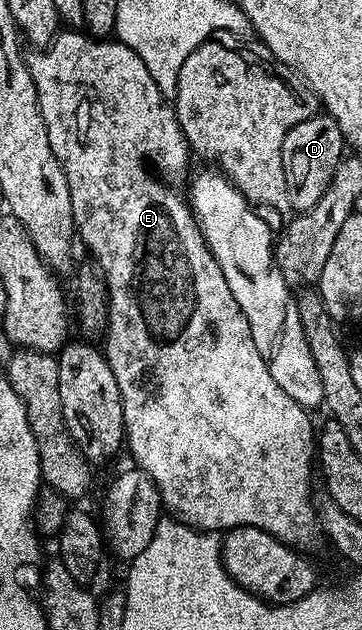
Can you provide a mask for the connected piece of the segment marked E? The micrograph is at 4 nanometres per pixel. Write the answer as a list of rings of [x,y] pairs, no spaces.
[[[66,28],[55,34],[54,41],[41,52],[29,55],[26,67],[30,70],[38,93],[40,112],[48,128],[48,144],[52,144],[52,152],[68,180],[77,237],[81,245],[83,242],[90,249],[89,257],[98,263],[108,284],[110,322],[104,335],[104,353],[112,368],[112,376],[116,376],[116,384],[120,388],[126,425],[124,446],[127,451],[130,449],[130,454],[134,457],[133,465],[154,481],[163,507],[187,526],[207,532],[225,532],[237,526],[255,526],[264,532],[275,534],[287,546],[307,548],[318,536],[320,538],[320,514],[310,495],[310,481],[314,474],[316,478],[316,426],[314,430],[310,423],[311,411],[296,404],[296,400],[292,400],[292,396],[288,396],[284,388],[280,388],[280,384],[272,380],[272,372],[268,372],[268,364],[264,364],[264,356],[260,356],[252,340],[248,320],[240,310],[240,304],[236,304],[236,296],[232,296],[228,280],[224,280],[224,272],[220,272],[220,264],[216,264],[187,199],[183,195],[181,198],[176,191],[169,190],[164,183],[157,182],[146,171],[146,162],[151,162],[162,170],[182,170],[192,159],[191,148],[186,143],[173,105],[162,95],[156,80],[152,80],[152,72],[144,68],[144,60],[140,60],[140,56],[136,56],[132,48],[117,40],[99,40],[89,33]]]

